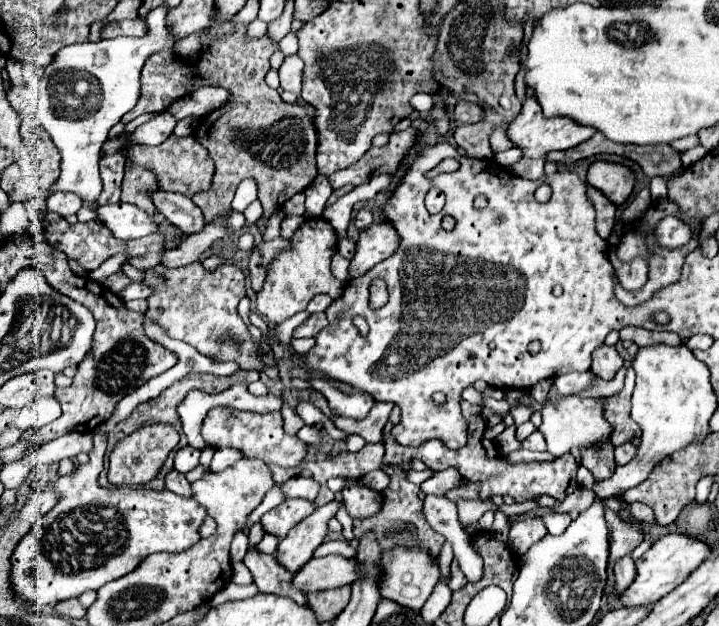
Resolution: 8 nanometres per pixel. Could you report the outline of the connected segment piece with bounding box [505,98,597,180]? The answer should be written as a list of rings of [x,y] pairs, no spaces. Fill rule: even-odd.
[[[527,98],[519,116],[509,124],[507,128],[507,138],[513,142],[515,148],[519,148],[523,152],[521,160],[517,164],[511,164],[511,170],[527,180],[537,180],[543,174],[543,166],[545,166],[545,156],[547,152],[553,150],[567,150],[571,146],[577,146],[585,140],[589,140],[597,130],[591,126],[579,126],[569,118],[543,118],[541,116],[541,108],[537,104],[537,100]]]

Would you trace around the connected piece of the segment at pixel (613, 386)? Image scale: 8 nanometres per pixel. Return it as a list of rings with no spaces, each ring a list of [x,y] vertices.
[[[619,370],[615,380],[606,382],[601,378],[596,378],[585,390],[579,392],[577,396],[581,398],[607,398],[613,396],[613,394],[619,393],[619,390],[623,388],[623,380],[625,380],[625,370]]]

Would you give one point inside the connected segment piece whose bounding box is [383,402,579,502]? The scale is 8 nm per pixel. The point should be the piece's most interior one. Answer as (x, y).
(527, 480)

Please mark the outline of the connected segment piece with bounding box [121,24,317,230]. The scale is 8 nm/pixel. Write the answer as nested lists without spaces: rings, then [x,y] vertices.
[[[237,24],[233,34],[213,40],[209,48],[203,48],[201,54],[191,60],[181,60],[175,52],[157,52],[155,56],[149,56],[141,72],[141,98],[121,122],[127,124],[141,114],[161,112],[187,92],[201,86],[227,88],[227,104],[209,112],[205,120],[199,118],[197,126],[193,126],[193,136],[197,136],[197,142],[203,144],[215,160],[215,174],[211,188],[195,194],[191,200],[201,208],[205,222],[219,220],[231,208],[239,182],[243,178],[253,178],[257,184],[257,198],[265,210],[259,220],[263,230],[263,222],[275,210],[315,180],[317,142],[313,140],[315,130],[311,128],[307,110],[301,104],[285,104],[279,92],[265,84],[265,74],[271,68],[269,58],[277,50],[277,44],[271,42],[267,34],[259,40],[247,40],[243,36],[245,26],[247,24]]]

